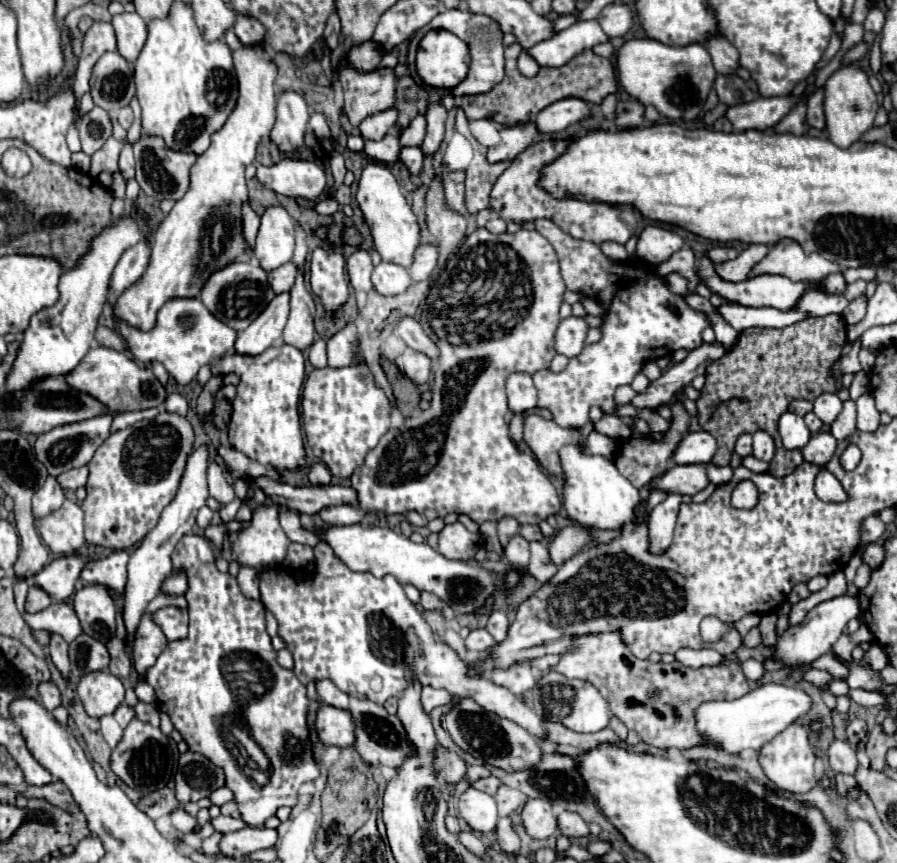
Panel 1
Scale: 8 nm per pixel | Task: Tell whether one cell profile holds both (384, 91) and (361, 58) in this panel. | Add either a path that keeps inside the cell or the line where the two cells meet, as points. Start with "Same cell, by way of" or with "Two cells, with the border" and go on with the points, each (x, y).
Two cells, with the border (348, 54), (349, 61), (351, 61), (351, 65), (354, 68), (372, 71), (379, 66)

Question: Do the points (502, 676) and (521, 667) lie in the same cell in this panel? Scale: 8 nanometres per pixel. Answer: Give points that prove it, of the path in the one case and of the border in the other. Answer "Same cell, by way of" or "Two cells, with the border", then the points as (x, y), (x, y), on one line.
Same cell, by way of (512, 672)

